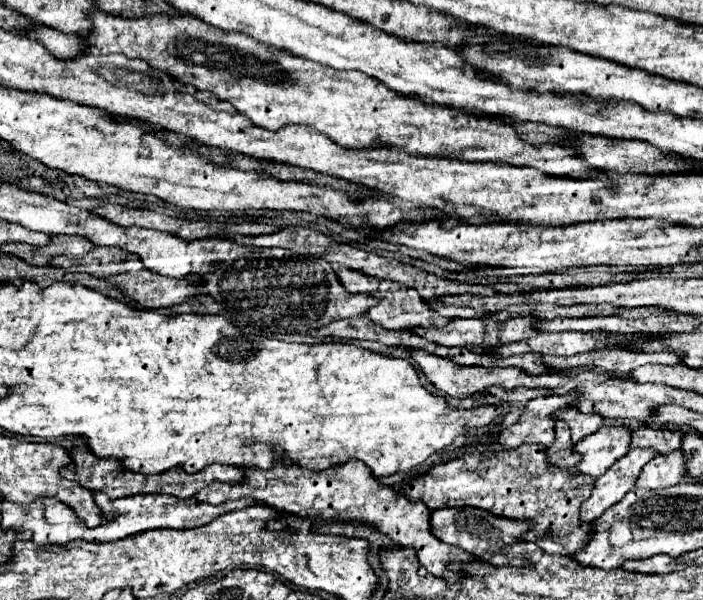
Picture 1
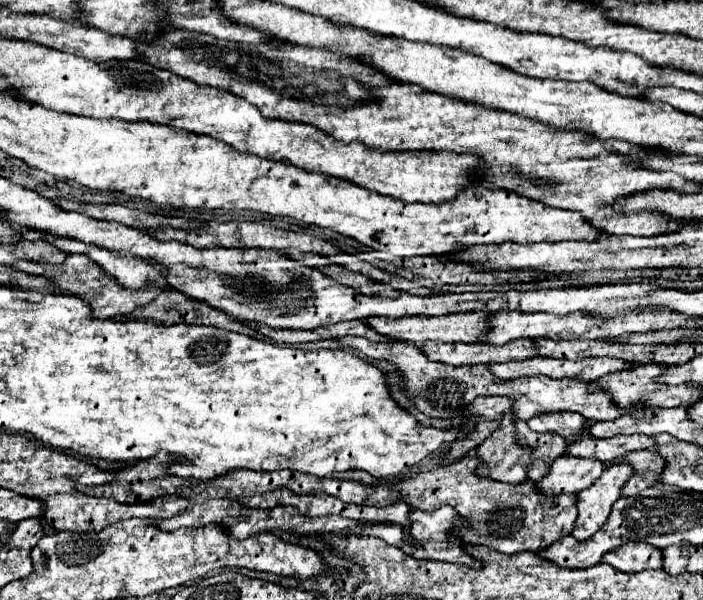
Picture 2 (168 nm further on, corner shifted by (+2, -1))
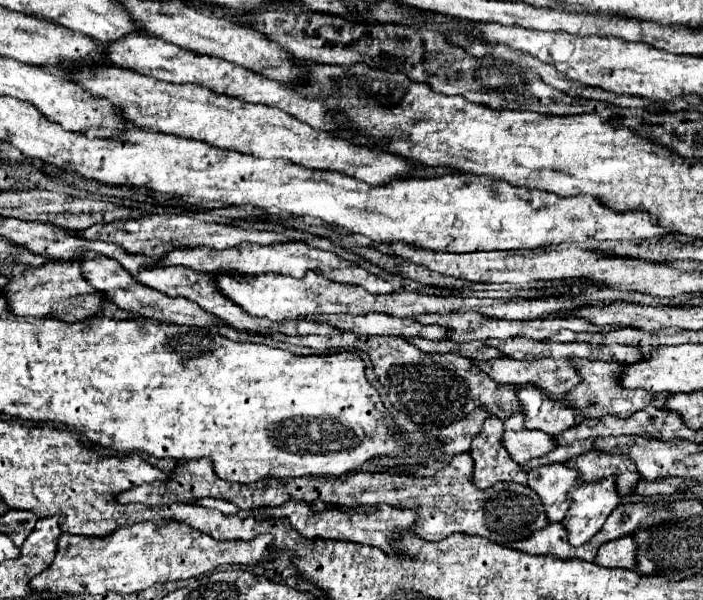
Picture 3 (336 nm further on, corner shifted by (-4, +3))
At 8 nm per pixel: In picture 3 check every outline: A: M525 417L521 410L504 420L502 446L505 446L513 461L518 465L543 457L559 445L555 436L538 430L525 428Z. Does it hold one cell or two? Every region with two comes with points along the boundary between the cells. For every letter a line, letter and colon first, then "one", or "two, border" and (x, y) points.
A: one

